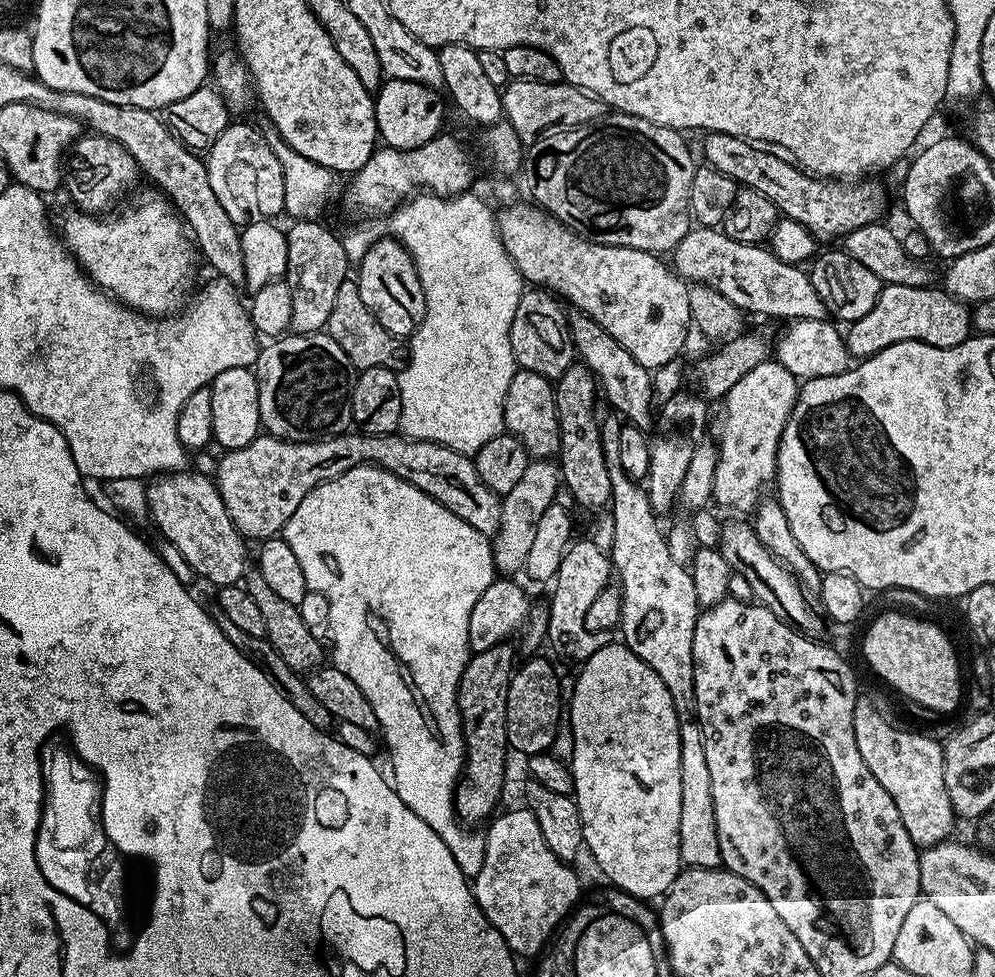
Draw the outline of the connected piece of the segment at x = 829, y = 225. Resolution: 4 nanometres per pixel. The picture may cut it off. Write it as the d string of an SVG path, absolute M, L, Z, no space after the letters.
M704 132L702 138L703 163L707 167L726 174L726 178L735 180L737 185L758 190L758 194L766 194L766 198L774 202L777 213L806 226L806 230L817 241L839 241L858 230L858 226L877 223L888 208L888 192L878 181L872 180L876 178L860 178L855 182L817 178L791 159L767 147L741 140L738 136L725 132Z

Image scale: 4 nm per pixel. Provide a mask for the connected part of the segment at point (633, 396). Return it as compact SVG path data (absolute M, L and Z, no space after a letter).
M573 315L570 320L570 331L575 355L582 361L584 367L592 371L603 399L605 396L627 423L645 430L651 429L654 424L652 417L654 397L650 369L639 364L634 354L630 354L630 350L626 350L618 341L610 338L610 334L606 334L606 330L602 330L602 326L598 326L598 322L594 322L589 316Z

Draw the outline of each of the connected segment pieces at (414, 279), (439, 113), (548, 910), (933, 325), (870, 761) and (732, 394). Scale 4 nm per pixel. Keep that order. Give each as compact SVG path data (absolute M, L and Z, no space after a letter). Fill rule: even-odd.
M381 238L375 240L358 262L360 276L355 277L360 287L362 302L386 326L389 334L397 338L411 337L424 317L422 284L416 273L412 255L401 246L399 240Z
M385 79L380 89L374 93L376 101L376 131L379 139L389 148L414 150L426 146L436 136L441 135L444 124L444 104L441 93L425 84L405 80Z
M520 806L513 812L502 812L487 825L488 832L484 836L486 858L482 862L482 870L474 878L476 901L494 930L502 934L511 952L535 957L536 951L553 939L569 913L577 907L581 899L580 880L572 869L573 865L558 859L550 846L546 846L546 838L542 838L542 829L538 827L538 818L534 818L527 806Z
M885 284L881 287L878 302L874 302L870 314L862 314L862 318L847 325L846 339L849 357L867 358L878 354L886 346L907 340L921 340L930 346L953 348L966 342L973 332L969 305L956 300L943 287L915 288L905 284Z
M864 694L857 695L854 706L854 738L858 742L858 754L862 754L862 762L870 766L870 774L878 778L882 790L894 798L894 806L898 806L898 814L902 818L902 826L906 826L906 834L921 849L932 844L942 843L953 835L952 823L958 820L952 811L952 804L944 793L944 750L941 741L932 736L923 736L920 732L911 732L908 728L895 728L884 717L884 712Z
M765 358L750 374L738 378L723 397L724 417L720 420L720 444L716 453L716 469L712 479L712 500L729 508L732 514L755 513L764 487L776 479L776 455L782 430L794 410L800 384L786 366L774 358ZM761 495L761 496L760 496Z

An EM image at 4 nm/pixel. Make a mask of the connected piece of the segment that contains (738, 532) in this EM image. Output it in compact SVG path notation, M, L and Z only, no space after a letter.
M740 518L733 520L736 520L733 524L725 523L720 529L718 550L724 555L724 564L727 567L730 566L729 569L733 573L745 576L747 582L750 582L755 599L771 610L779 620L786 622L797 632L803 632L806 636L819 637L818 634L823 630L825 621L815 607L812 609L808 605L809 597L795 576L768 553L766 546L762 546L762 542L758 540L756 529L751 523L743 524L740 521L743 519Z

